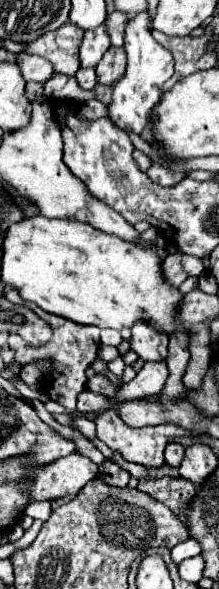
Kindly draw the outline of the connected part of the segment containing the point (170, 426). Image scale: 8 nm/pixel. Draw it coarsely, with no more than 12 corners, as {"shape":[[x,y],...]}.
{"shape":[[118,407],[96,419],[96,437],[126,461],[162,467],[176,437],[174,423],[130,427]]}

